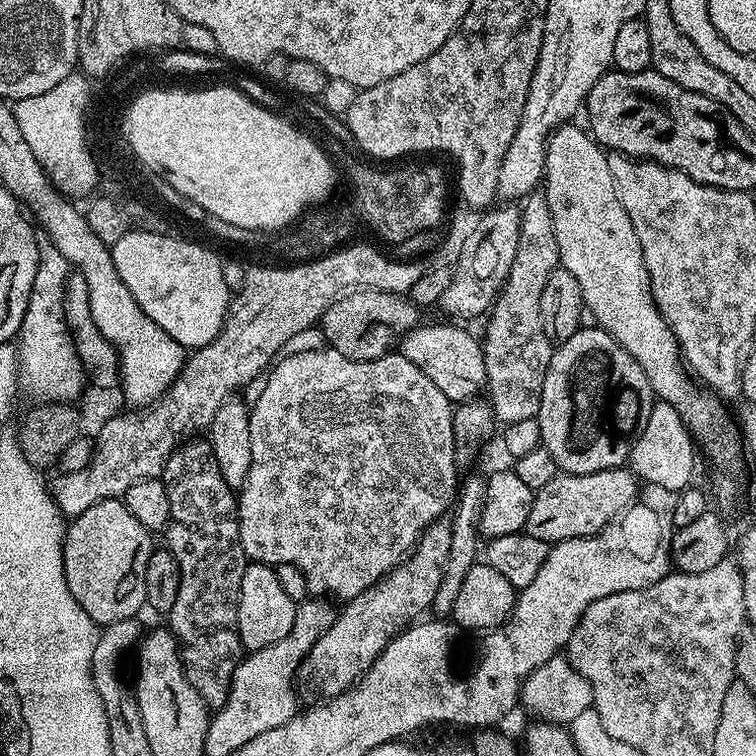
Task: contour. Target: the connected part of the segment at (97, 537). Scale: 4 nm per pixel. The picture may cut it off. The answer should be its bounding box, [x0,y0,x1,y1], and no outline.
[64,499,154,626]

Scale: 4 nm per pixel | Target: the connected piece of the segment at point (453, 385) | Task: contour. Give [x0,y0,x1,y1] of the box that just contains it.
[398,324,488,402]

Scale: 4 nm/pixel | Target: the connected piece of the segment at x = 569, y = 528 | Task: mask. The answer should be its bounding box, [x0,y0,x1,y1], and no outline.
[524,467,638,546]

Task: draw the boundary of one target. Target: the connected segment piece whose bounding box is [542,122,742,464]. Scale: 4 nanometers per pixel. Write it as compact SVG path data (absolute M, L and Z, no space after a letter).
M576 122L561 124L551 138L548 139L542 195L548 199L552 215L552 233L558 242L560 264L570 274L574 274L578 286L582 286L584 306L594 314L597 325L607 330L642 366L642 374L646 374L651 395L665 400L684 419L684 424L692 433L695 443L705 448L720 464L728 464L742 452L742 444L738 439L738 428L732 425L728 417L725 401L715 392L701 386L690 375L680 354L680 347L662 314L656 305L656 299L650 286L650 274L646 270L646 258L642 258L642 242L638 242L638 234L634 234L634 222L630 222L630 214L618 202L618 194L614 190L614 178L610 178L608 165L609 153L601 148L591 135Z

